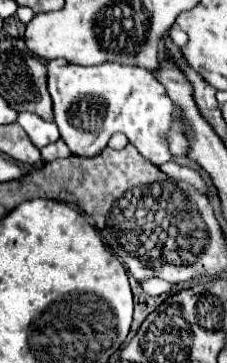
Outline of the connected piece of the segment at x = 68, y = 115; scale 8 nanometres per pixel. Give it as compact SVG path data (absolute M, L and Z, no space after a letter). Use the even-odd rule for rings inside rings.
M50 60L48 90L54 102L54 122L72 154L96 156L106 148L112 134L122 132L152 164L160 166L172 160L164 134L172 126L174 104L150 70L114 62L86 68L68 64L66 60Z

